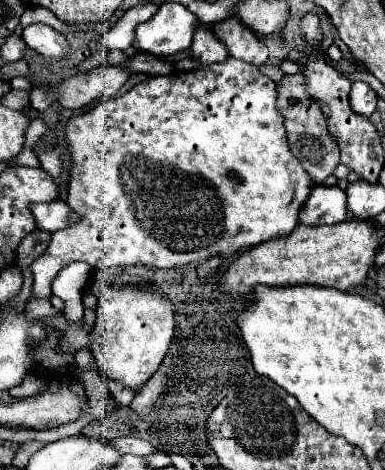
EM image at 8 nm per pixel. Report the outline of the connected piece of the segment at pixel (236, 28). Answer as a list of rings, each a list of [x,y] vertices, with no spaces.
[[[225,18],[211,26],[213,32],[217,32],[217,38],[227,46],[229,56],[245,60],[249,64],[261,66],[267,60],[267,46],[259,40],[255,32],[249,32],[239,20]]]

